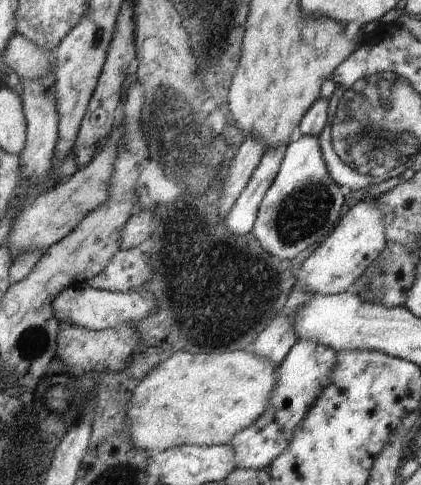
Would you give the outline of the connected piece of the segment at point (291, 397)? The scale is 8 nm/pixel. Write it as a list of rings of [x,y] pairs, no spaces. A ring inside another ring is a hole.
[[[298,339],[288,350],[276,369],[276,383],[270,391],[268,403],[262,415],[246,429],[236,433],[227,445],[234,453],[234,468],[264,469],[288,447],[292,439],[292,429],[304,419],[310,405],[322,391],[322,385],[328,381],[336,365],[336,353],[330,347],[318,345],[314,341]]]

